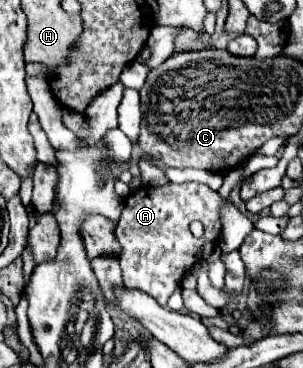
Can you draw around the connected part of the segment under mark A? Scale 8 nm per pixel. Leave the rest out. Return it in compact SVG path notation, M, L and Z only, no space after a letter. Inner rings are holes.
M168 182L166 186L160 186L160 188L138 188L138 190L134 190L126 198L126 206L124 206L122 216L118 220L118 226L116 226L116 238L122 244L120 266L122 266L122 274L124 274L124 286L134 288L134 290L142 290L142 292L150 294L152 298L156 298L160 306L166 306L166 302L174 294L174 290L180 288L184 272L190 270L200 260L204 244L206 242L214 242L214 244L218 242L220 230L222 230L218 208L222 206L222 202L224 200L218 196L218 192L214 192L206 184L198 184L198 182L186 182L186 184ZM192 220L200 220L204 224L204 236L202 238L192 236L192 232L190 232Z

